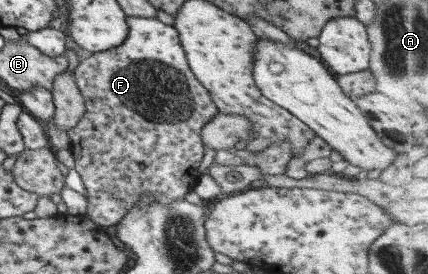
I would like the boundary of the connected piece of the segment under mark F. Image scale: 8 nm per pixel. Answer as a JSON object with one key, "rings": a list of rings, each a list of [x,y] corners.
{"rings":[[[126,16],[125,22],[127,36],[121,41],[121,44],[108,51],[87,54],[83,60],[79,60],[77,67],[75,67],[73,74],[77,88],[84,100],[84,113],[71,128],[66,130],[70,140],[69,146],[74,156],[73,167],[79,174],[85,188],[86,209],[83,215],[104,229],[119,224],[119,220],[138,201],[139,195],[151,195],[152,201],[161,201],[162,203],[184,198],[184,194],[196,184],[200,176],[197,168],[199,168],[199,162],[203,156],[203,144],[200,139],[201,127],[218,112],[216,104],[210,99],[207,90],[189,70],[184,50],[178,39],[178,32],[171,25],[163,24],[156,18],[135,18],[135,16]]]}

